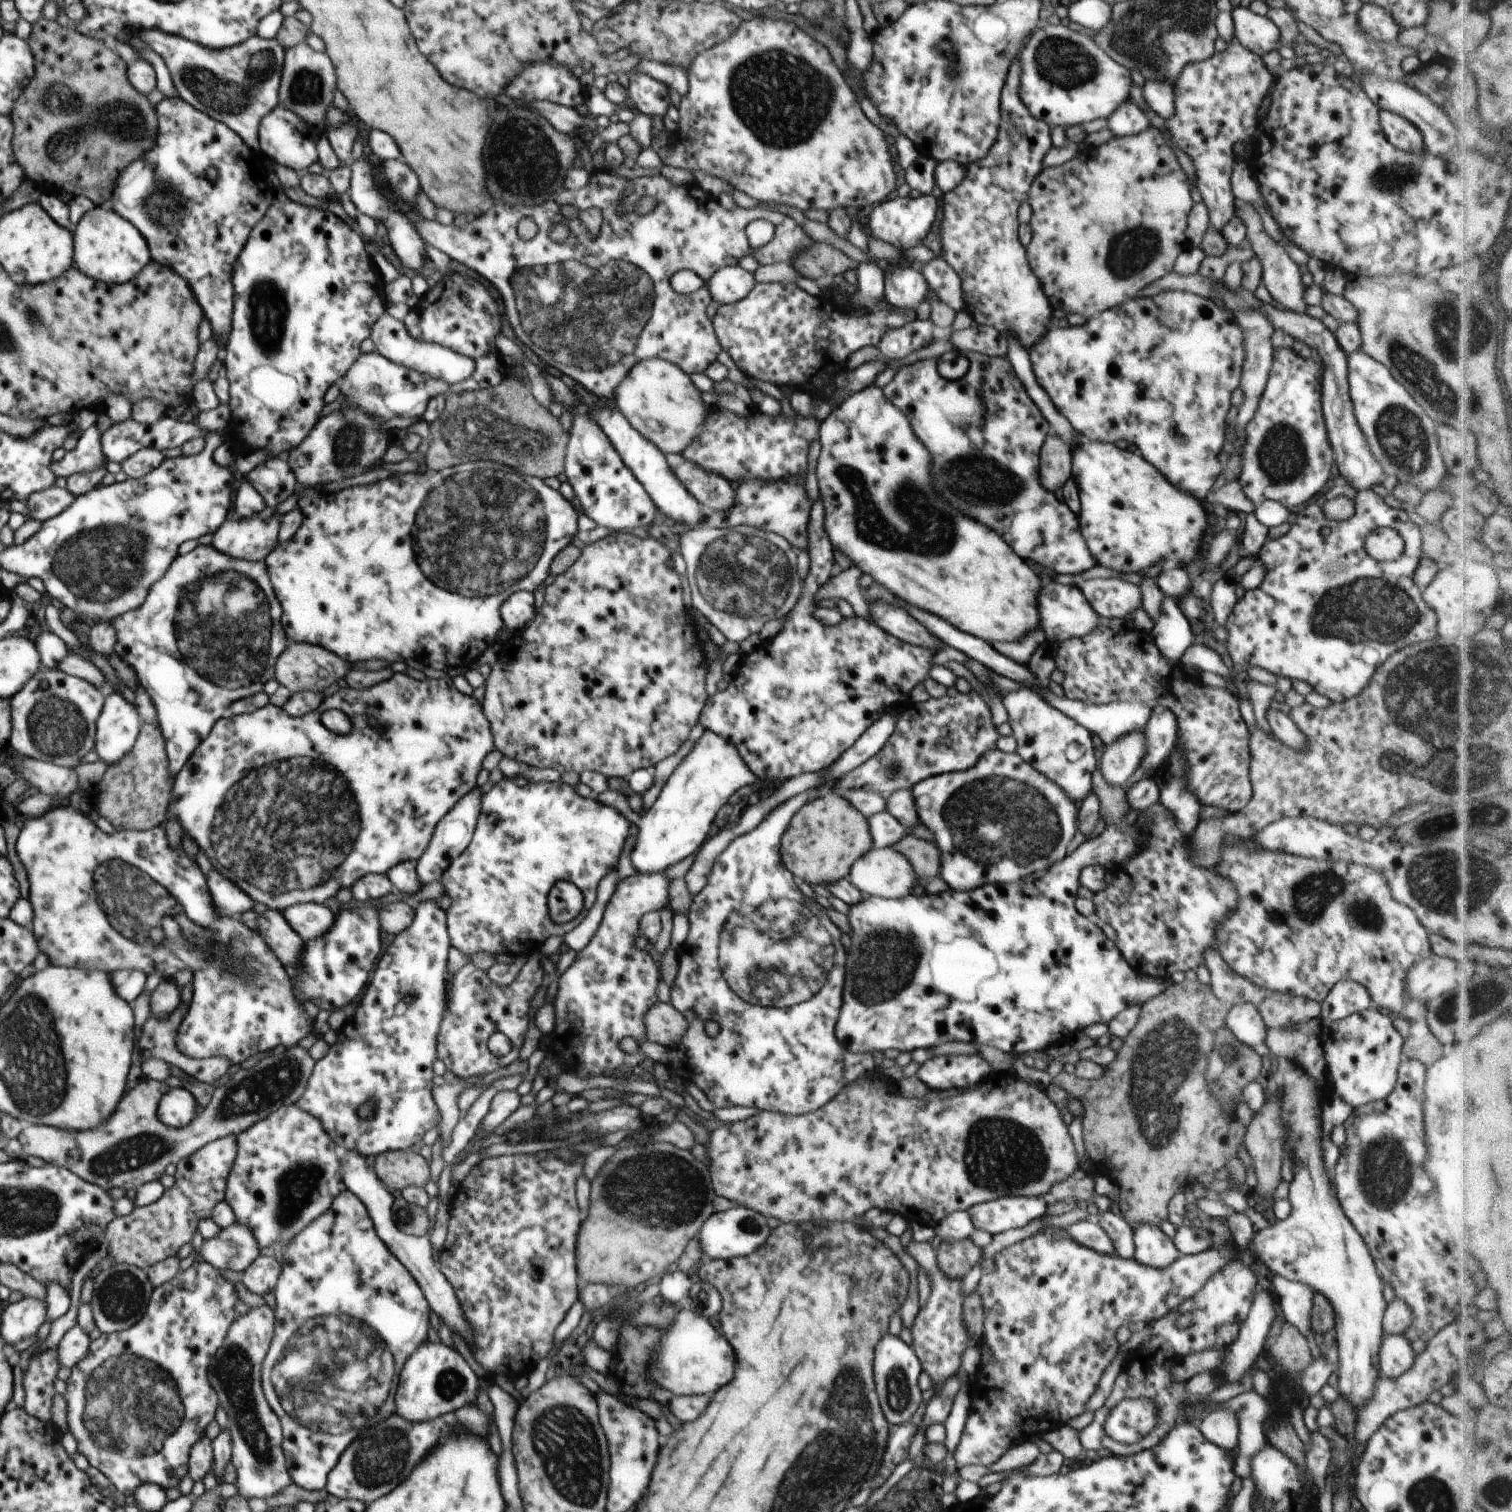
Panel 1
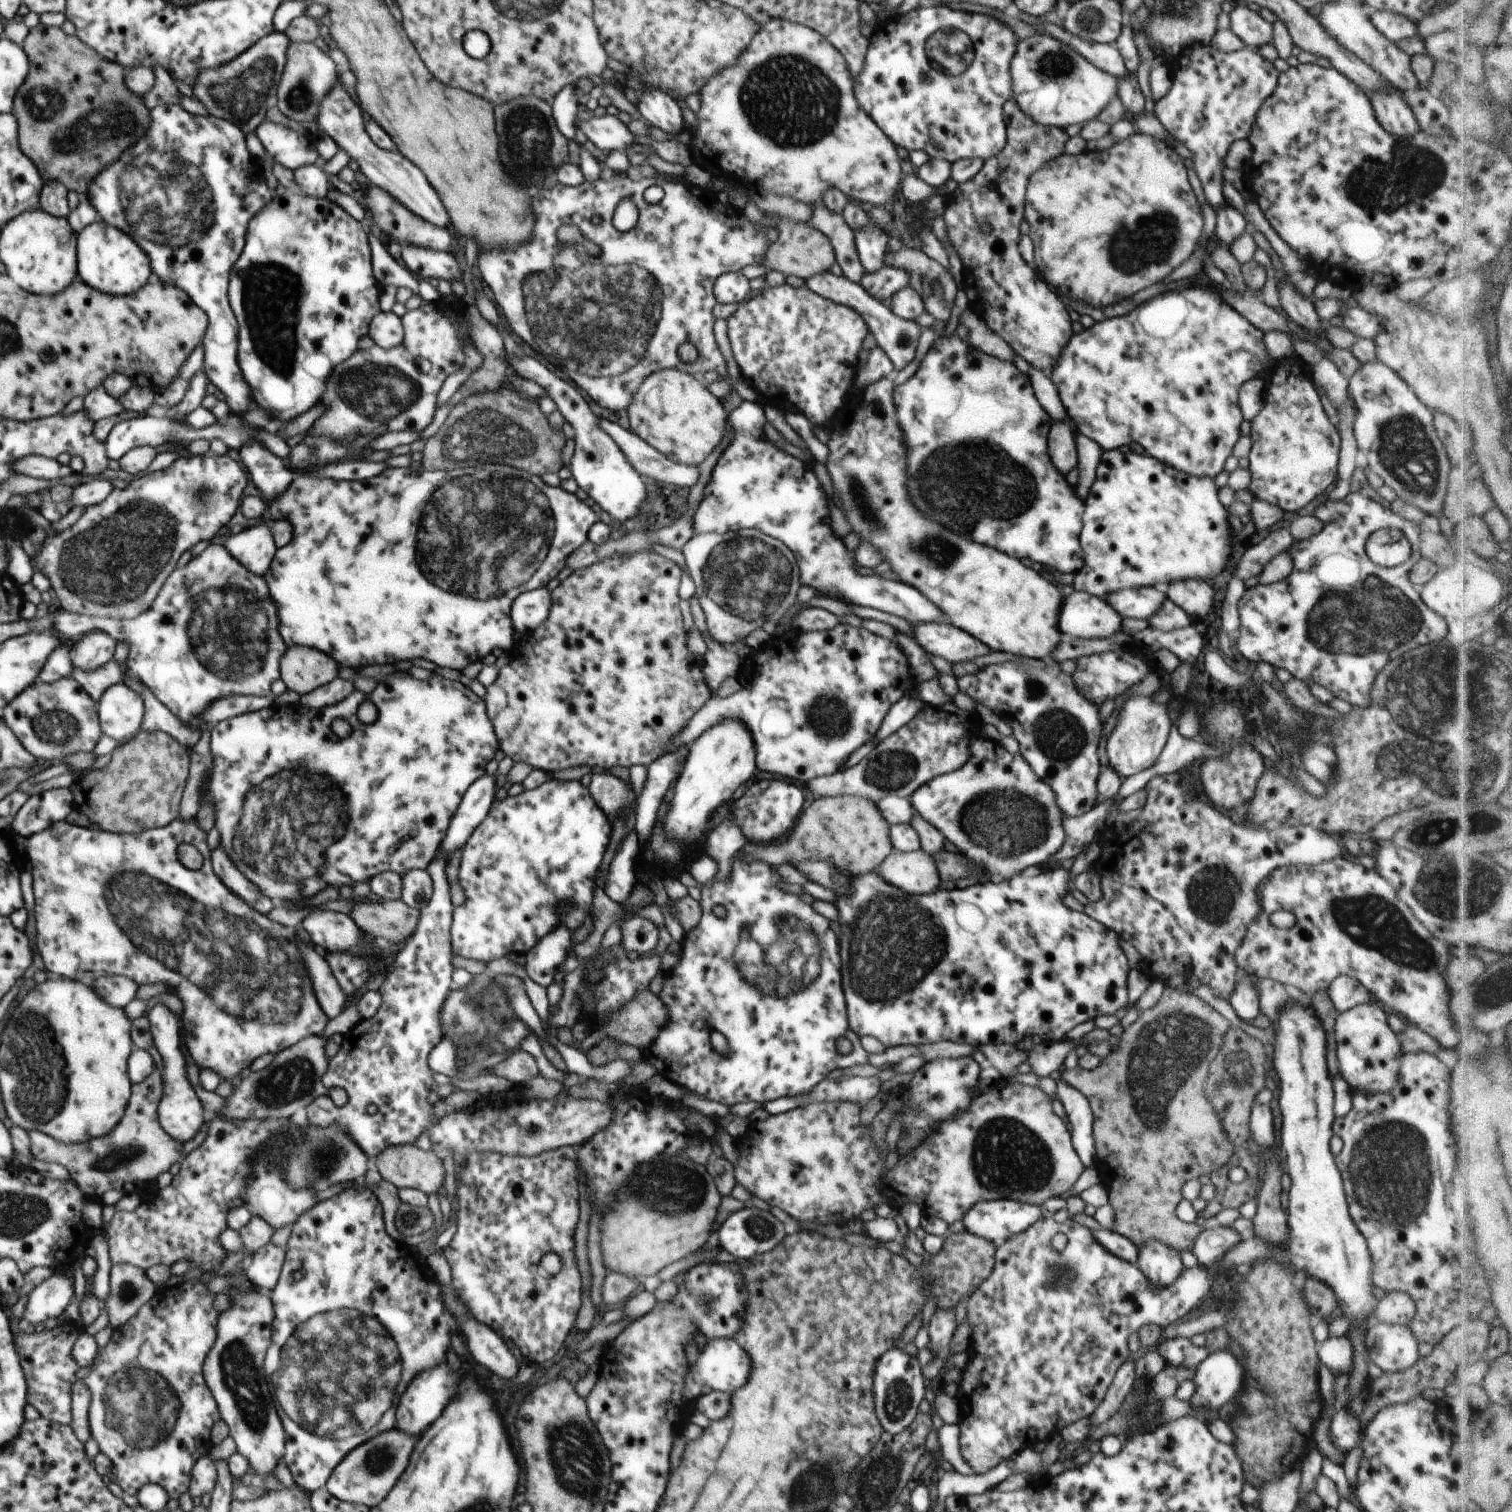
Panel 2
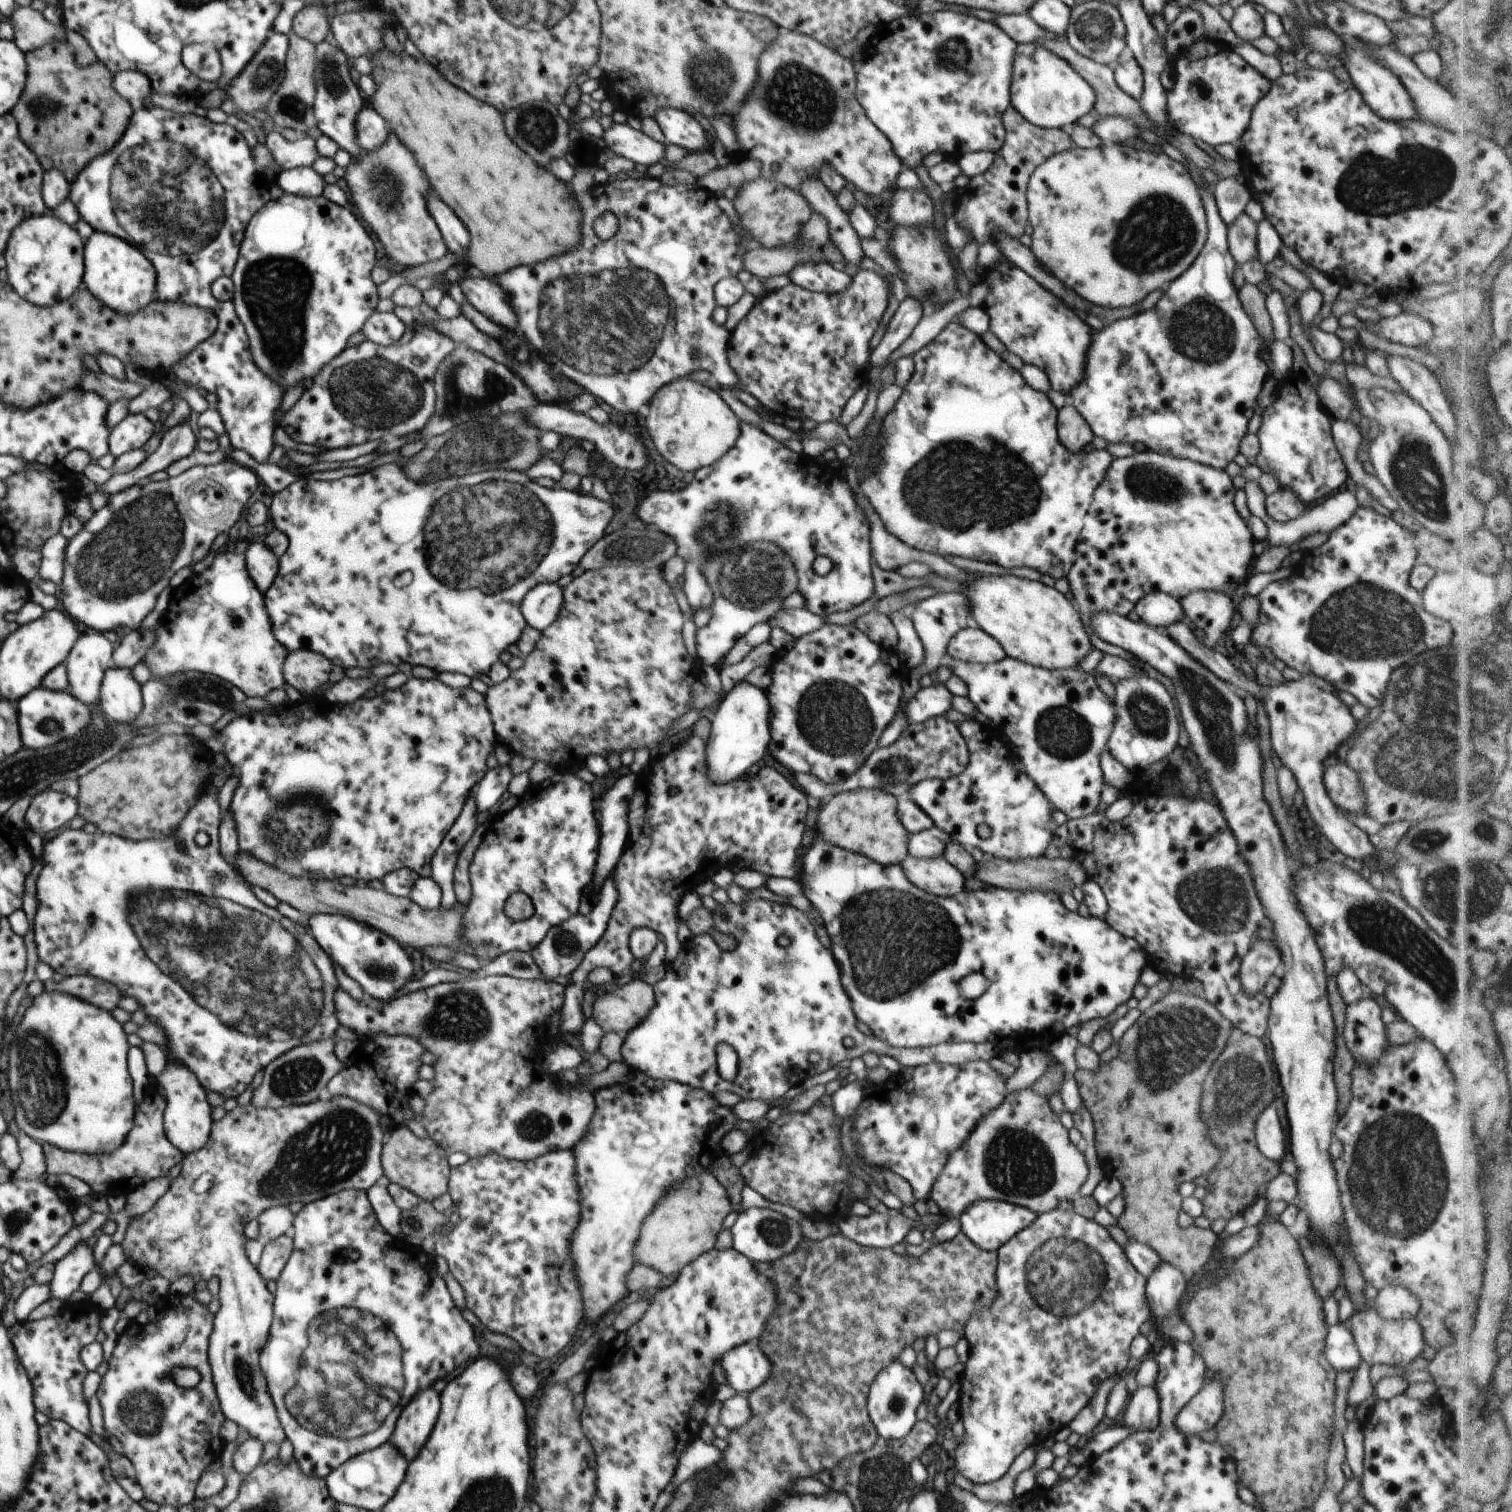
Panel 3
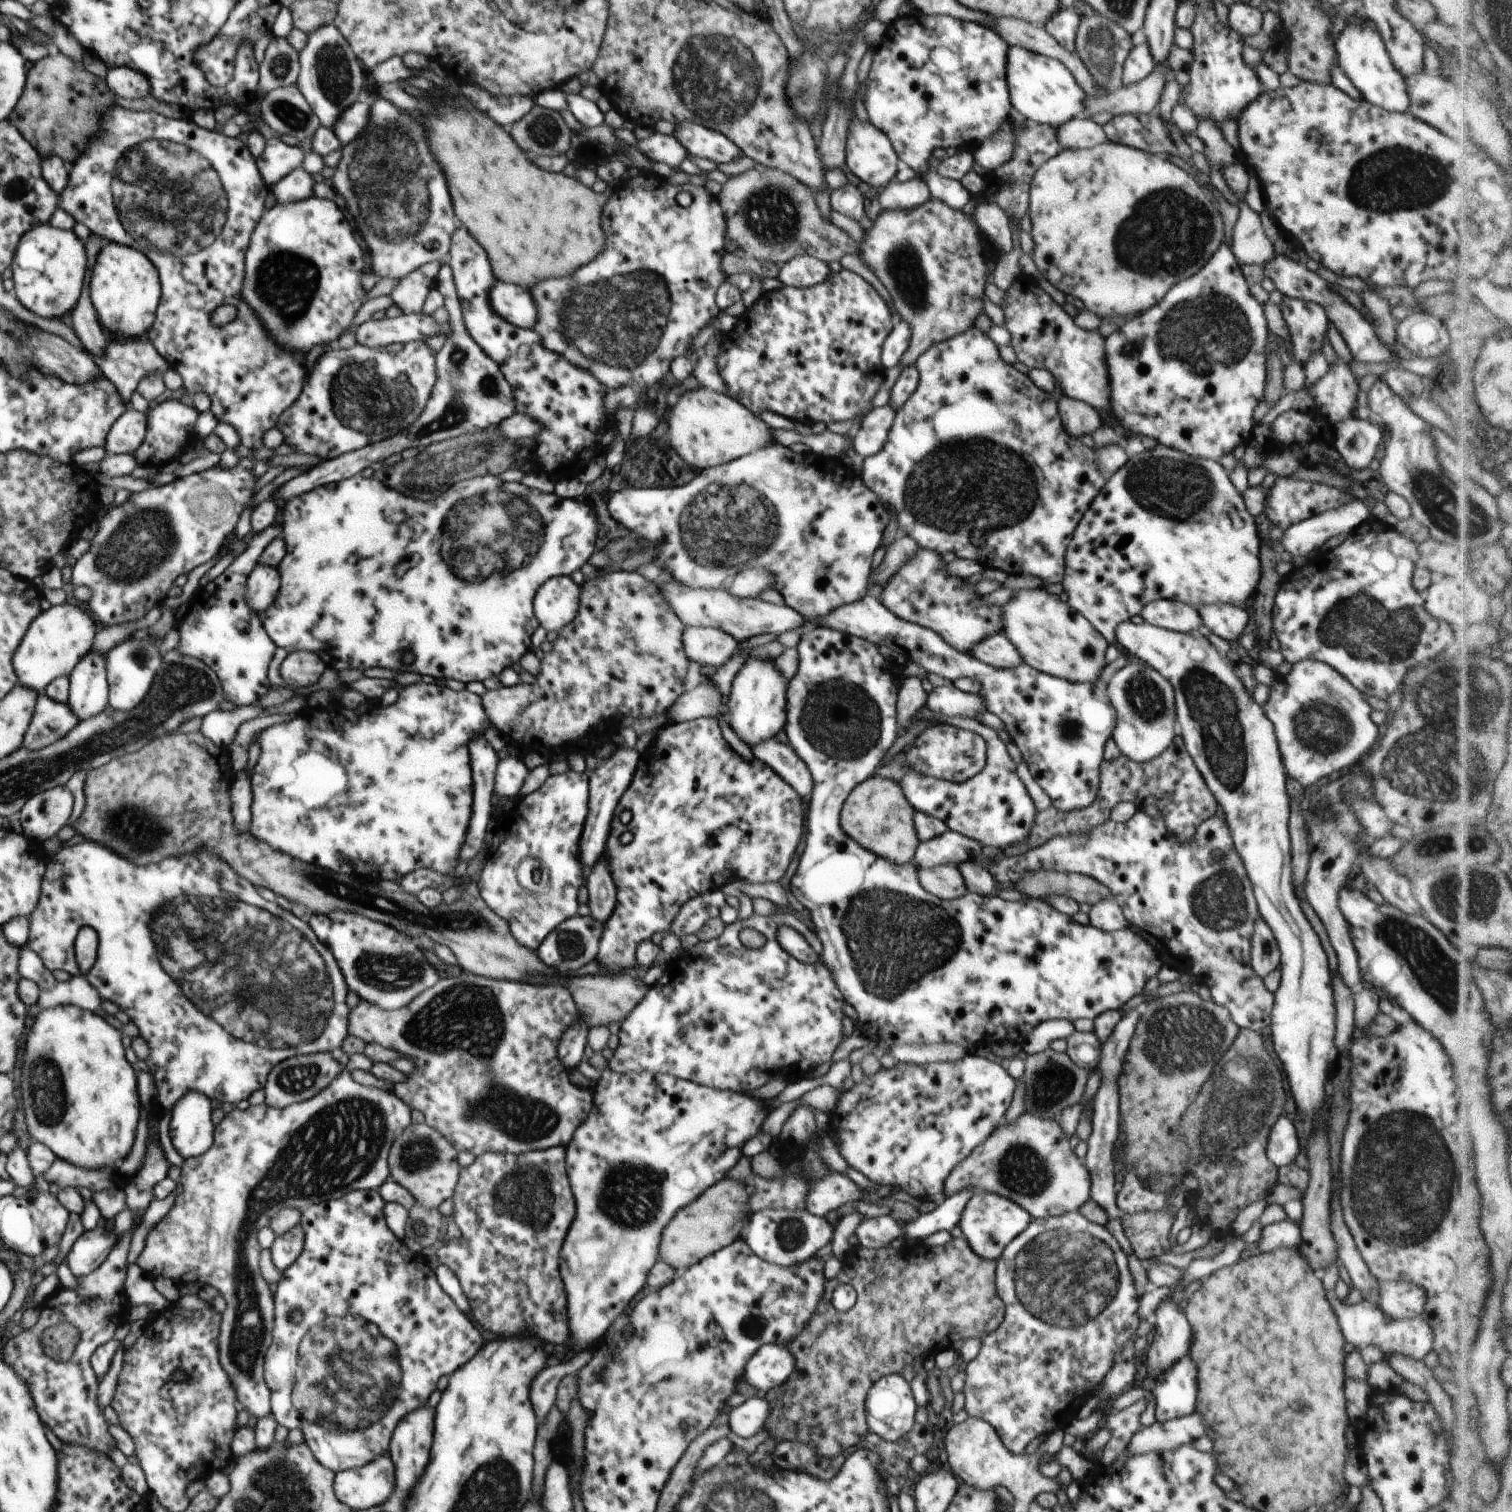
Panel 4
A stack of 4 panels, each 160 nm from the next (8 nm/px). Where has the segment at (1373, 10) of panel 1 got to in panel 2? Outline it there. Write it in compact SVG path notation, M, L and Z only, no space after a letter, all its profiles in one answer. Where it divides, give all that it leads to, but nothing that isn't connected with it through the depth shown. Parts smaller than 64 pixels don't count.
M1371 10L1370 18L1374 26L1393 43L1397 43L1402 39L1418 37L1417 23L1406 18L1403 14Z

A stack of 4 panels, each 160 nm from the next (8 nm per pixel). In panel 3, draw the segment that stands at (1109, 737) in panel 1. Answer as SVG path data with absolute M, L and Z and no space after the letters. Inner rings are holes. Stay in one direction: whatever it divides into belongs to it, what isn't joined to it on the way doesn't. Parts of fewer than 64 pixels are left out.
M741 421L741 433L732 449L713 465L698 469L698 472L694 474L694 480L687 484L685 488L675 489L674 491L668 490L668 492L650 492L650 494L646 496L646 500L642 500L642 516L640 516L640 518L642 518L642 522L648 524L648 527L654 525L660 532L670 535L672 540L676 543L677 548L688 550L688 556L684 558L686 561L686 570L683 573L684 581L681 586L692 609L707 609L713 602L713 590L710 588L704 573L702 573L702 564L705 561L710 561L717 555L721 555L732 549L738 551L742 548L743 544L764 541L775 544L777 547L780 547L780 550L785 551L786 556L792 561L796 569L798 577L796 591L804 597L804 607L811 613L825 618L829 614L832 614L832 612L846 612L846 610L852 610L854 606L858 606L858 604L862 604L862 602L874 596L874 578L871 577L870 567L870 526L866 524L866 528L862 530L862 516L864 516L863 508L856 503L854 492L850 489L848 481L846 481L846 478L839 475L839 472L831 466L830 462L821 462L803 452L796 454L762 429ZM818 556L827 556L833 562L832 571L826 576L819 576L814 573L812 569L812 563Z

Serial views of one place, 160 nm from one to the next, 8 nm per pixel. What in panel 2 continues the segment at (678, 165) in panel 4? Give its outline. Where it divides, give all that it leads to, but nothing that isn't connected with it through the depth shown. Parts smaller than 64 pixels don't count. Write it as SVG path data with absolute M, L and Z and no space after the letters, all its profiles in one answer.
M594 116L588 122L576 118L575 126L578 132L586 134L587 138L600 150L627 152L631 147L634 148L635 135L630 133L628 125L622 123L618 117Z

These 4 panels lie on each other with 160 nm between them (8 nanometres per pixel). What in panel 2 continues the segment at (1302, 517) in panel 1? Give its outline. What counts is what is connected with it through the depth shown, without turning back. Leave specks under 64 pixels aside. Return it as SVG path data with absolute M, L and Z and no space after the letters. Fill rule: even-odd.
M1355 492L1341 501L1327 500L1315 513L1324 514L1323 529L1308 540L1296 540L1287 551L1293 558L1290 576L1267 585L1258 583L1245 590L1238 605L1241 629L1235 643L1242 656L1250 663L1269 662L1276 669L1288 670L1293 677L1300 680L1314 680L1339 699L1365 709L1371 701L1375 678L1388 664L1386 652L1394 650L1396 646L1402 652L1406 650L1406 646L1416 648L1420 644L1441 641L1449 631L1447 622L1424 606L1418 589L1409 579L1411 568L1422 558L1419 549L1421 530L1418 523L1408 521L1394 514L1390 508ZM1378 529L1398 529L1410 538L1411 555L1406 562L1395 567L1383 567L1370 560L1365 551L1366 541Z

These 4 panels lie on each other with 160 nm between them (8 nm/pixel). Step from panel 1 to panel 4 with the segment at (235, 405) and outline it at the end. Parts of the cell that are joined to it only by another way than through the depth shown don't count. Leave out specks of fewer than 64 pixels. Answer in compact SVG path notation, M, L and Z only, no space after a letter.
M312 196L297 202L277 203L271 210L264 210L245 255L244 282L240 294L278 346L306 355L318 344L334 345L352 326L368 295L362 288L364 250L356 242L354 233L334 201Z

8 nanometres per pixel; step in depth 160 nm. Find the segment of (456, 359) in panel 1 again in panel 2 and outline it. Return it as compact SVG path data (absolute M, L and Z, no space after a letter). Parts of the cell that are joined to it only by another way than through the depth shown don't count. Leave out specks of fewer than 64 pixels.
M380 311L372 317L369 336L376 346L384 350L400 348L404 336L401 317L396 316L392 311Z

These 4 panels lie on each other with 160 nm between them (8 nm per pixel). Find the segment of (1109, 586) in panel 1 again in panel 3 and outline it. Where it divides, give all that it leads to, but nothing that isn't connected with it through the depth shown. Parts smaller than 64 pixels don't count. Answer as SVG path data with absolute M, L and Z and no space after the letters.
M1153 592L1142 597L1134 607L1136 614L1152 627L1169 627L1179 623L1184 617L1180 600L1171 594Z

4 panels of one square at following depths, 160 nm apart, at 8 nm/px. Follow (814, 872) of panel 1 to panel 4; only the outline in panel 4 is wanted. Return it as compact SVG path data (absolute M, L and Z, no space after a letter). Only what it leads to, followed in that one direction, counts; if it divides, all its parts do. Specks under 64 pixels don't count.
M873 775L850 792L841 812L842 831L863 848L898 865L907 864L915 857L920 842L914 827L916 811L908 803L898 782Z

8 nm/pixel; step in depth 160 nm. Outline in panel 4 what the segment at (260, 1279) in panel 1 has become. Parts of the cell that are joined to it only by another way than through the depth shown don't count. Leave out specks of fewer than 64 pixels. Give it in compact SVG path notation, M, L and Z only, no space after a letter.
M299 1223L285 1234L276 1236L270 1248L274 1265L282 1272L286 1271L299 1258L304 1246L305 1233Z

